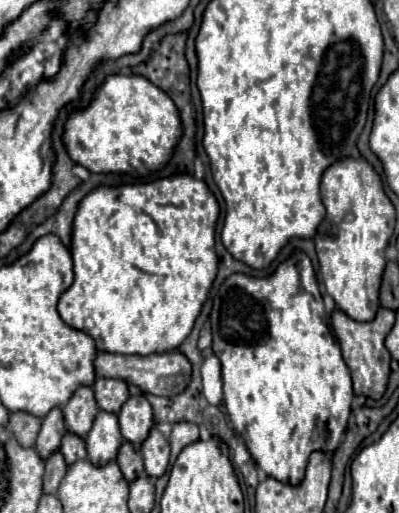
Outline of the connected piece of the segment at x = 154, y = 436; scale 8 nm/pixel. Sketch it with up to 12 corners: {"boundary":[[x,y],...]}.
{"boundary":[[156,428],[142,444],[146,474],[166,472],[170,444]]}

